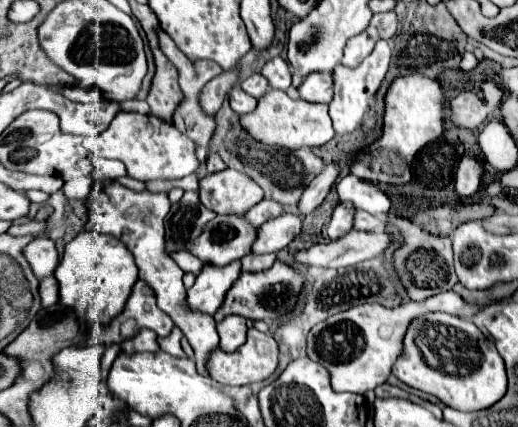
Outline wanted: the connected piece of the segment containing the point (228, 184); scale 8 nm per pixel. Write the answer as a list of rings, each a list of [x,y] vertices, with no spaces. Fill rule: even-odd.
[[[233,169],[207,173],[199,181],[199,199],[217,215],[243,215],[263,199],[261,187]]]

